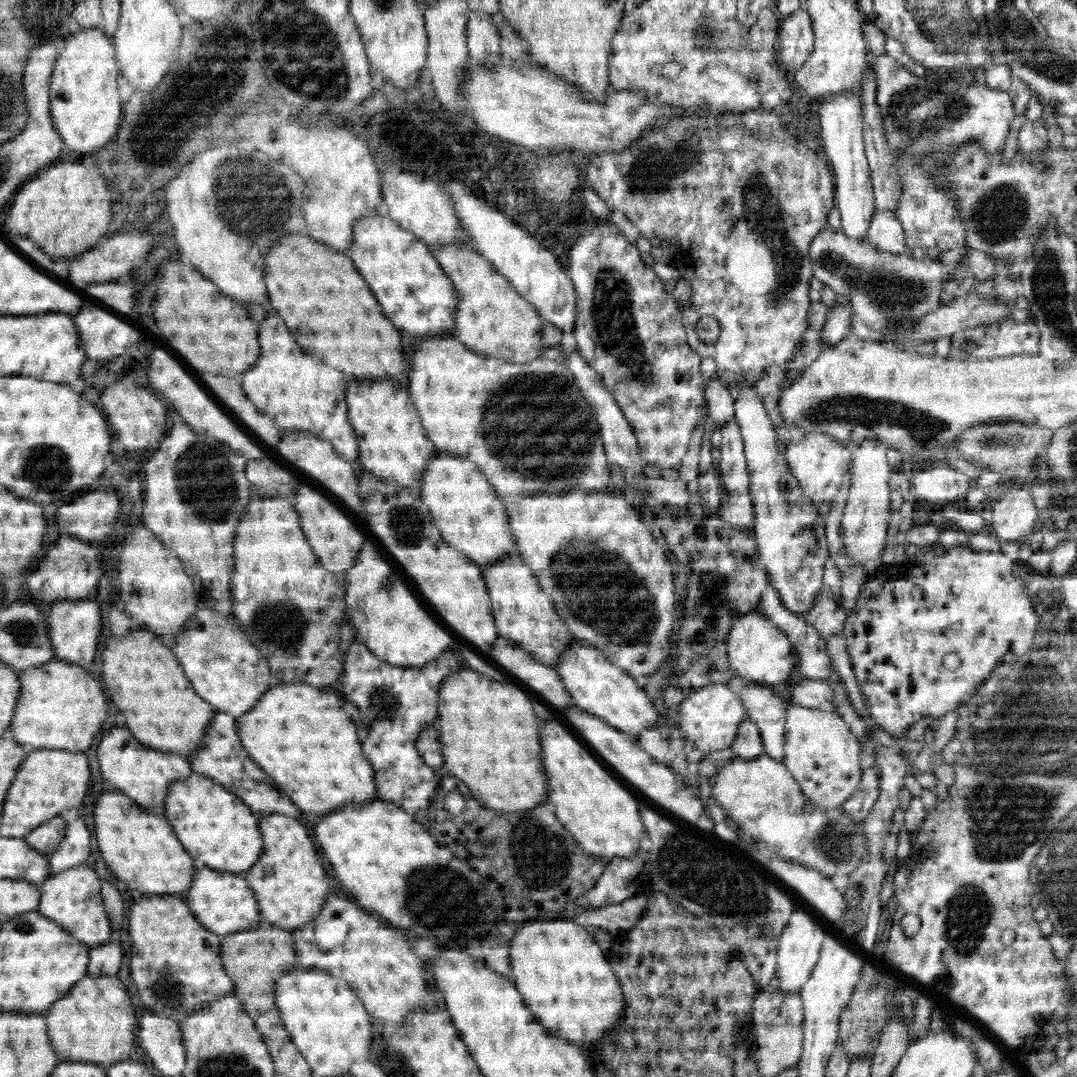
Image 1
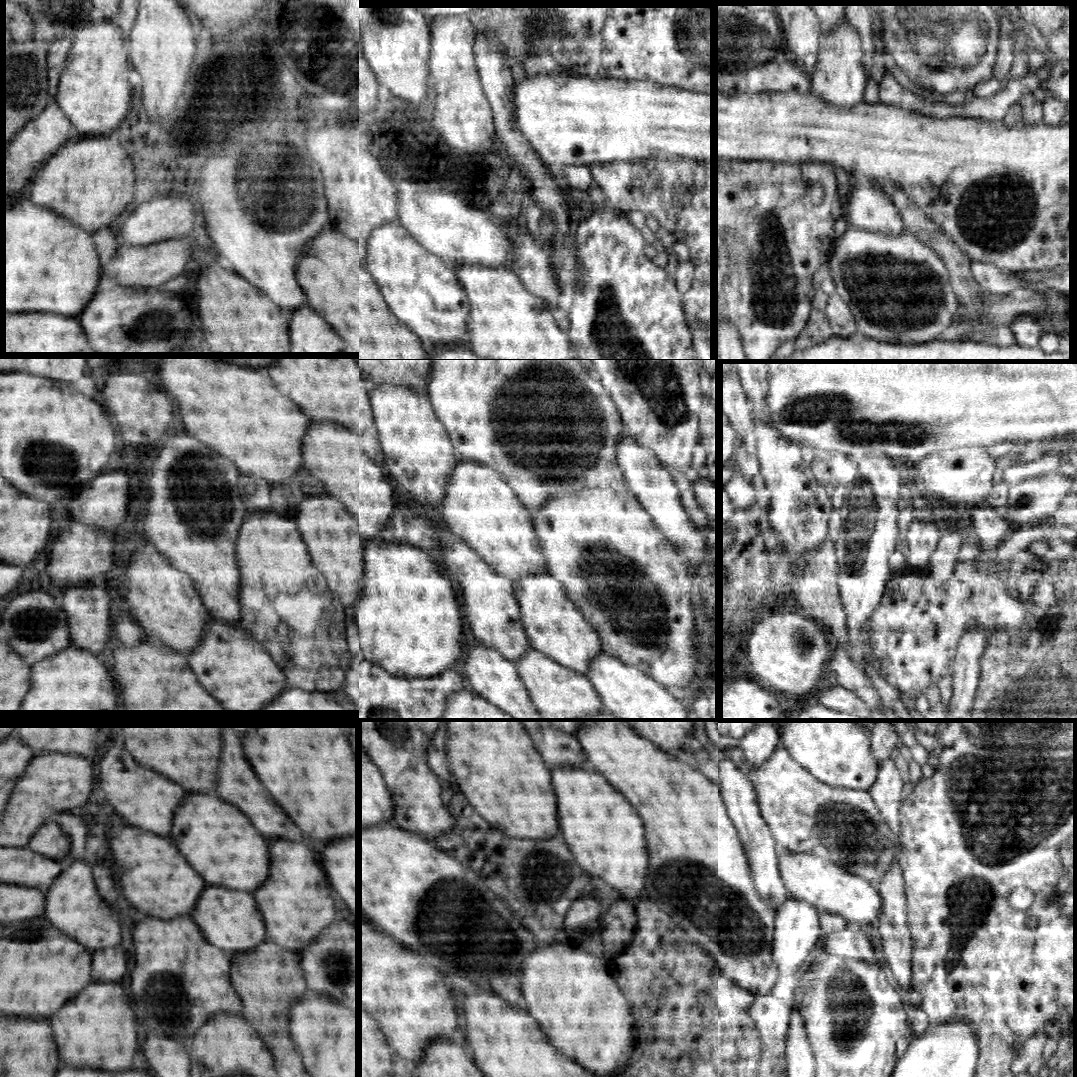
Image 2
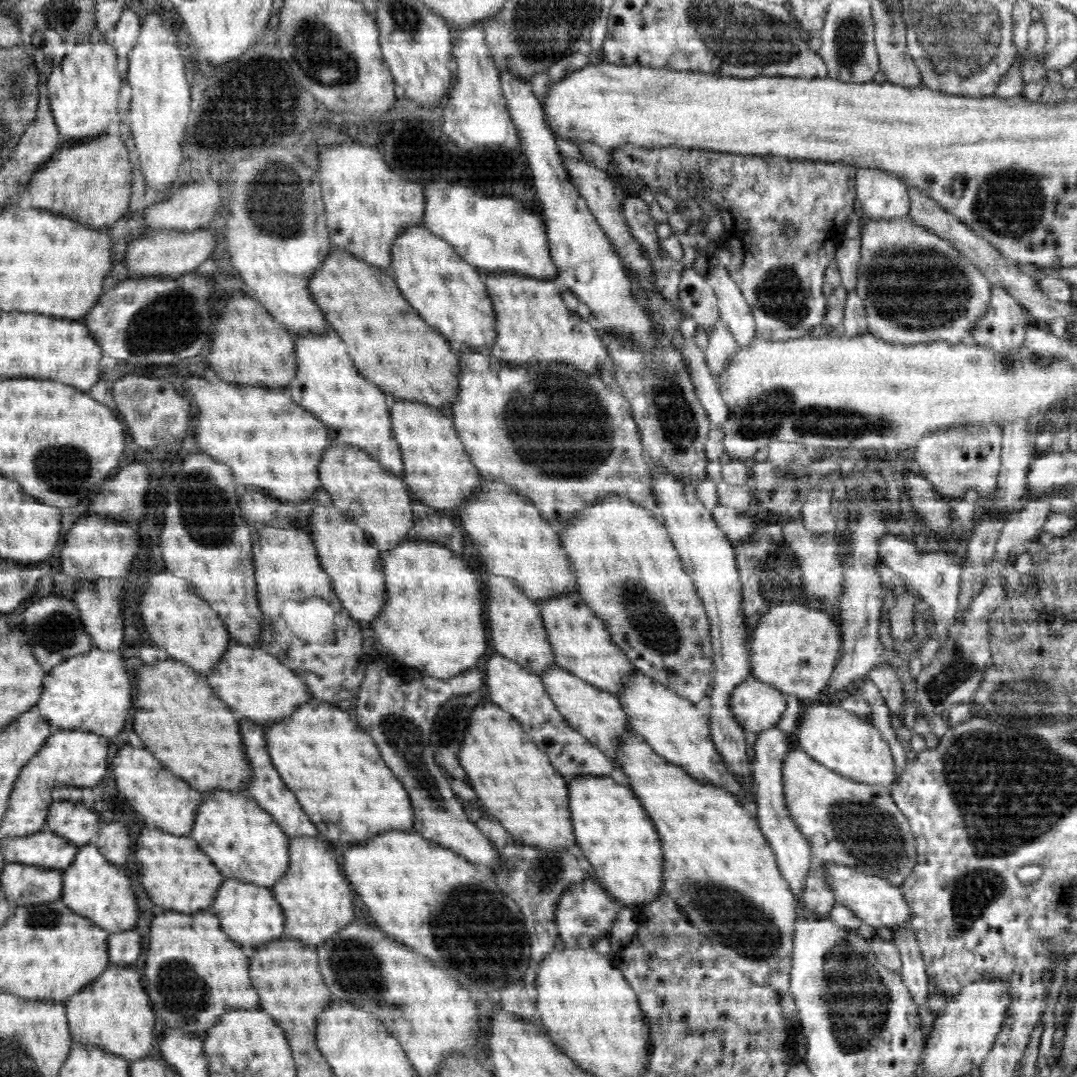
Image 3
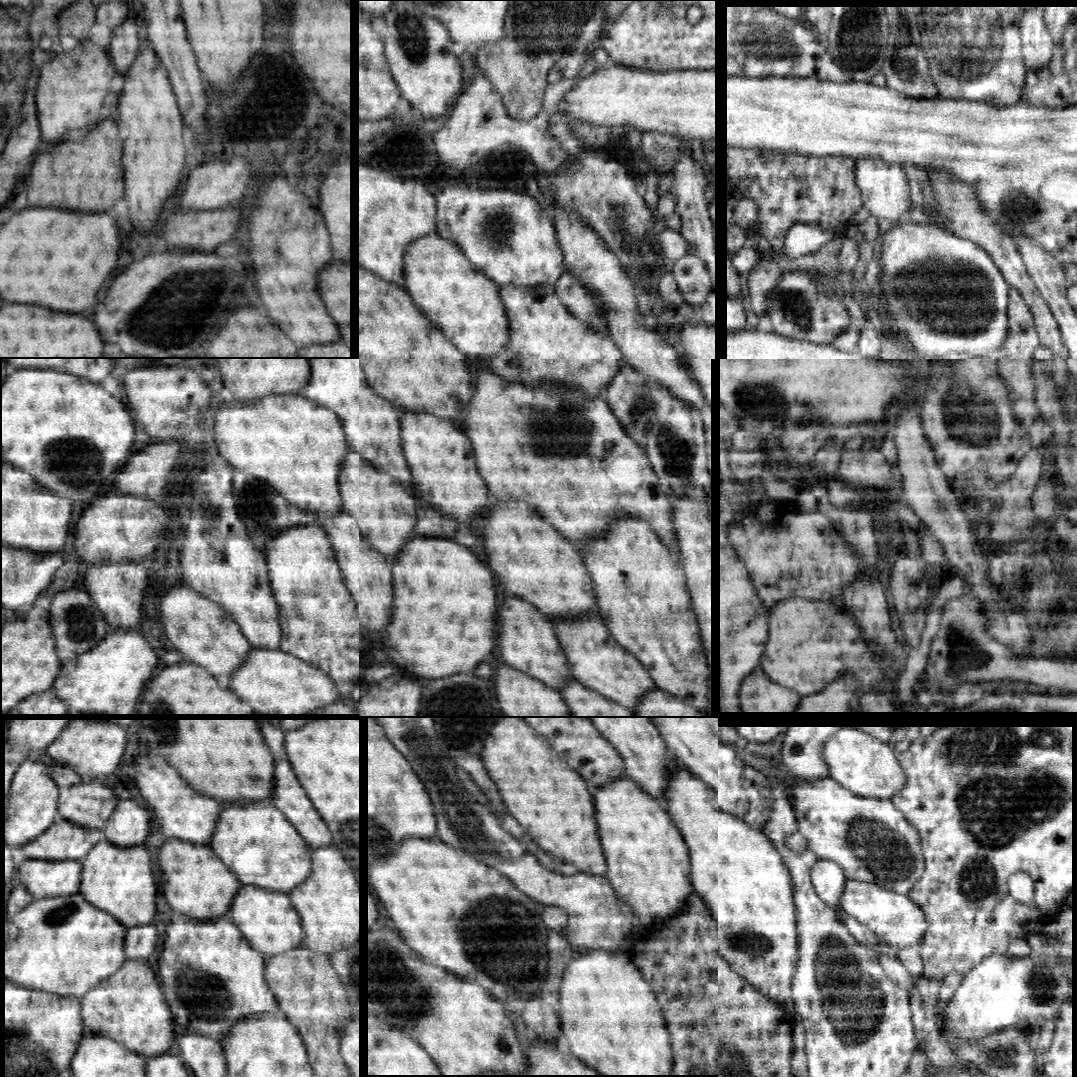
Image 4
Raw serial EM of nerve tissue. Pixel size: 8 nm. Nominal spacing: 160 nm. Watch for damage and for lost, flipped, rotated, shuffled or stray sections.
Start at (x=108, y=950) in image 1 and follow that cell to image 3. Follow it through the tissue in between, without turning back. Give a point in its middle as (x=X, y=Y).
(x=125, y=948)

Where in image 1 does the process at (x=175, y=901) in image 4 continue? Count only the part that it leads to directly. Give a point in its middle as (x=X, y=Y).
(x=139, y=846)

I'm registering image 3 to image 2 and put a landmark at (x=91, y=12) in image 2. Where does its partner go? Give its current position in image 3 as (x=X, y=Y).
(x=85, y=19)

